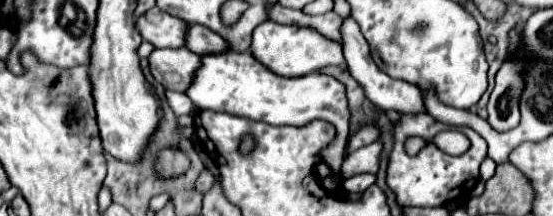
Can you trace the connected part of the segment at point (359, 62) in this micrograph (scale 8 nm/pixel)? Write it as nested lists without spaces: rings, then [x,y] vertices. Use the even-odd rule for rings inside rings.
[[[345,19],[343,21],[343,27],[341,27],[341,33],[345,35],[343,37],[343,53],[345,53],[345,61],[347,61],[347,67],[349,67],[349,73],[351,73],[351,77],[363,87],[363,91],[365,91],[365,97],[371,101],[371,103],[375,103],[377,107],[381,107],[381,109],[395,109],[395,111],[405,111],[405,113],[415,113],[415,111],[425,111],[425,107],[423,107],[423,99],[421,99],[421,91],[415,87],[415,85],[411,85],[411,83],[407,83],[407,81],[395,81],[395,79],[391,79],[389,75],[385,75],[385,73],[381,73],[379,71],[379,67],[373,63],[373,59],[371,59],[371,55],[369,55],[369,45],[367,45],[367,41],[365,41],[365,37],[361,35],[361,31],[359,31],[359,25],[355,23],[355,19]]]

